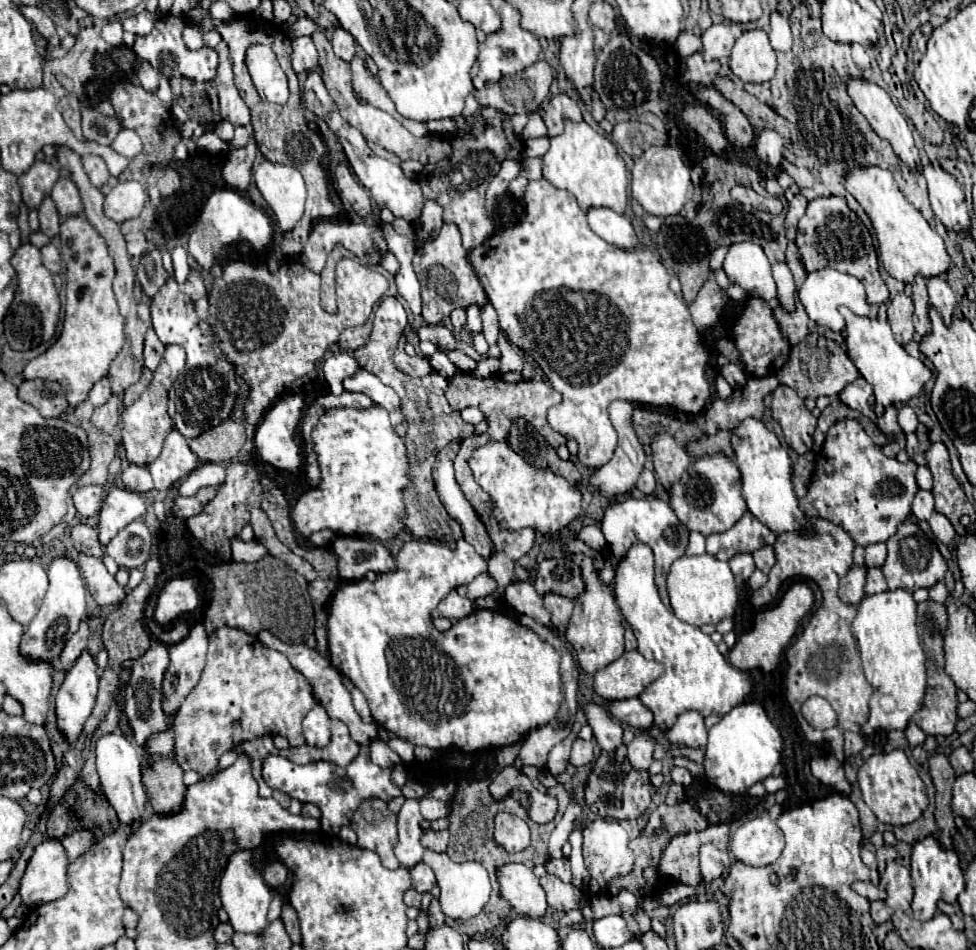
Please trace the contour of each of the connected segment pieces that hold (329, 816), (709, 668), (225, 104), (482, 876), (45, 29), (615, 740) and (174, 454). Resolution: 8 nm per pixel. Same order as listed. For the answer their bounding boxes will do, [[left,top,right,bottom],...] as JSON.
[[263,745,401,835],[613,543,751,729],[215,41,251,125],[423,849,491,919],[21,5,61,47],[582,701,623,751],[145,429,199,491]]

